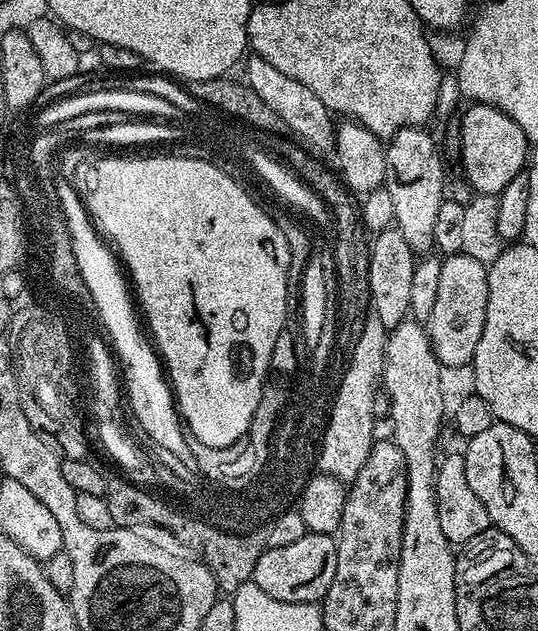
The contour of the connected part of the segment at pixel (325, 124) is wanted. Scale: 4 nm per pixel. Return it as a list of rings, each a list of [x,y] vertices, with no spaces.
[[[255,56],[249,57],[243,66],[242,78],[246,85],[254,92],[258,92],[258,96],[262,96],[262,100],[266,100],[266,104],[270,104],[274,112],[278,112],[280,119],[301,143],[307,144],[316,152],[321,152],[320,150],[326,149],[327,146],[329,149],[333,145],[334,115],[326,108],[326,104],[322,104],[322,100],[318,100],[318,96],[314,96],[314,92],[310,92],[310,88],[306,88],[306,84],[298,84],[298,80],[282,76],[278,68],[273,68],[267,60]]]

